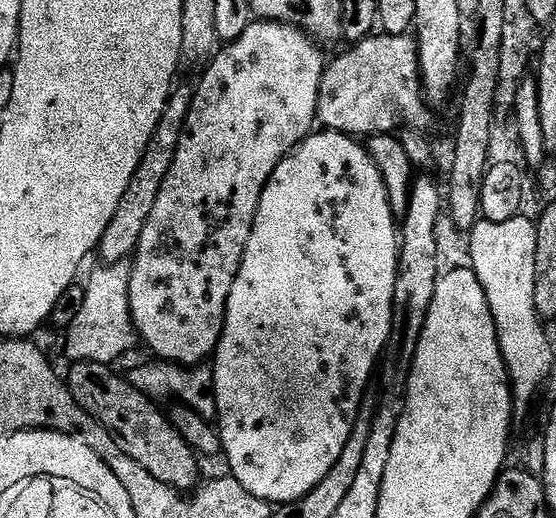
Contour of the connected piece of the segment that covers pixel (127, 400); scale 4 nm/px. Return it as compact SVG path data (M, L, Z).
M73 362L70 365L67 385L73 400L82 406L97 423L115 440L115 444L135 464L143 464L155 480L167 484L172 490L189 492L198 485L198 455L188 446L170 419L156 410L154 399L134 388L128 380L117 374L109 374L104 362Z

